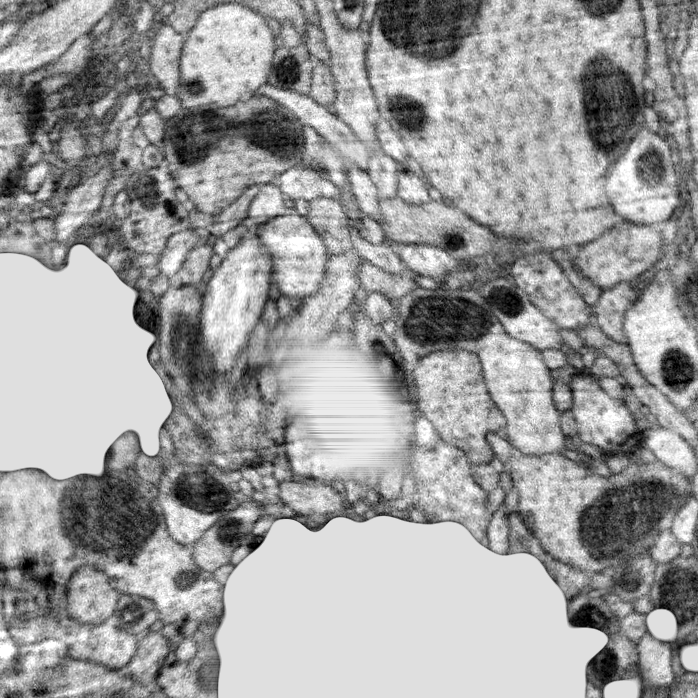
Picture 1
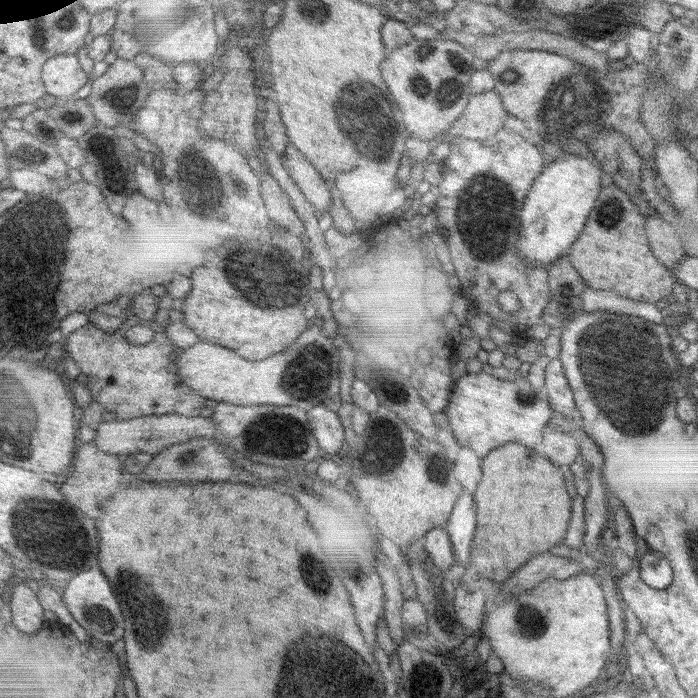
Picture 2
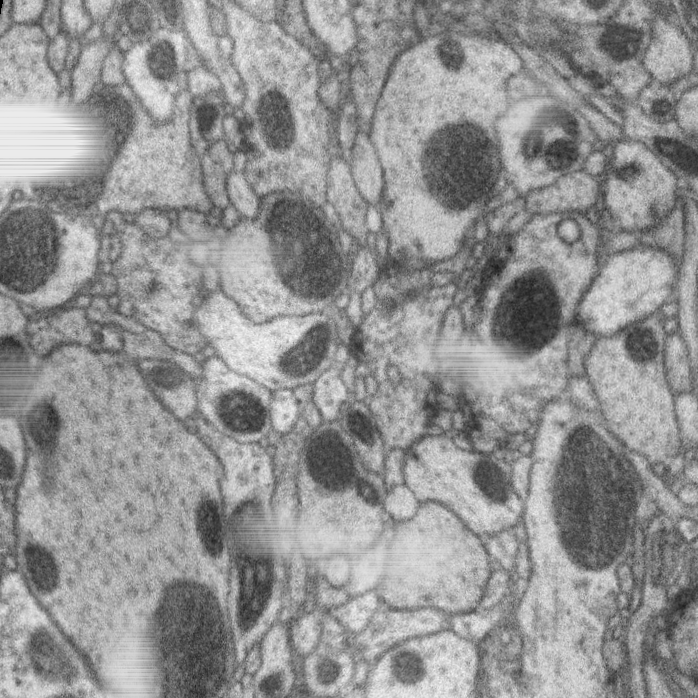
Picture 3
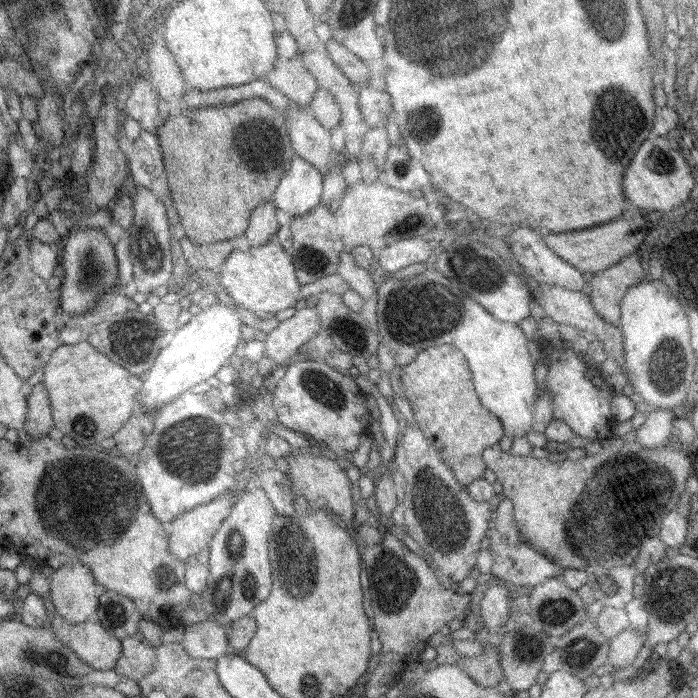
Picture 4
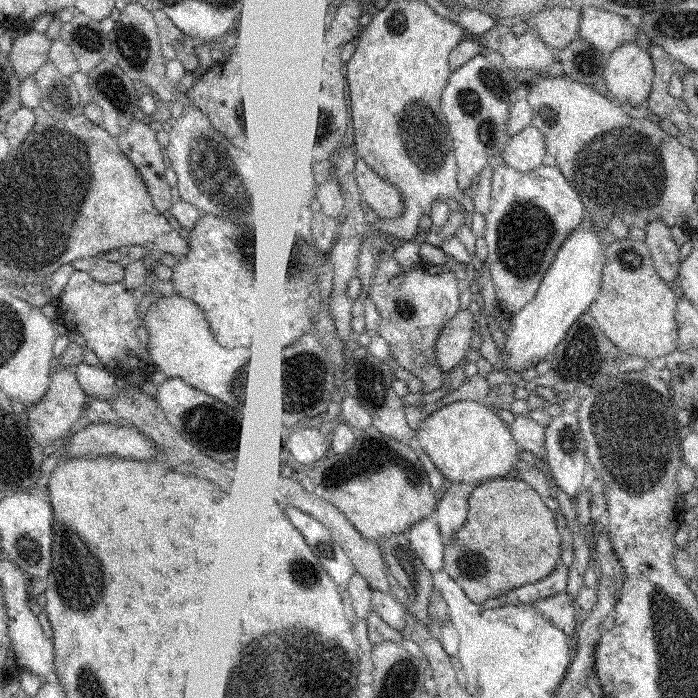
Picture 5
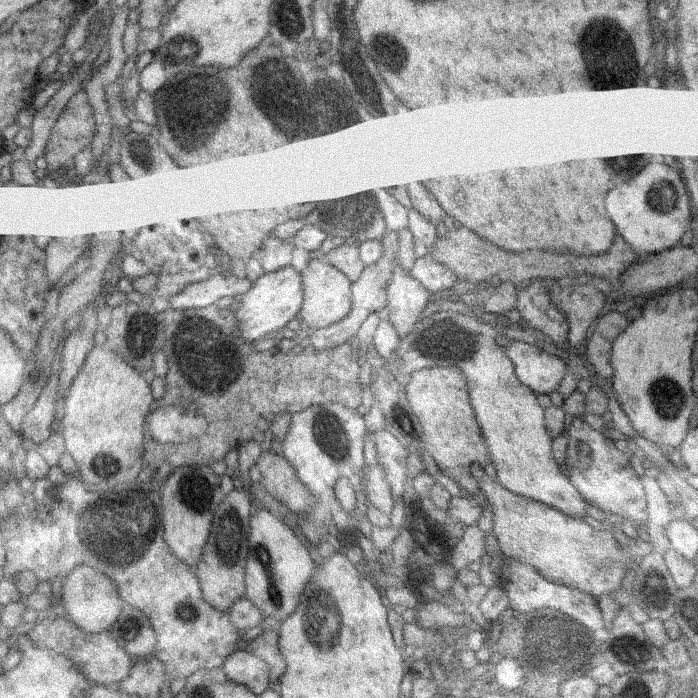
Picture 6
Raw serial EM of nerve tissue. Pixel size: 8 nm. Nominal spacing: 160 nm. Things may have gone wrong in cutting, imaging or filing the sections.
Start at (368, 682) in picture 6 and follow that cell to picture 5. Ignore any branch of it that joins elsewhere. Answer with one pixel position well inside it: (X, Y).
(392, 80)

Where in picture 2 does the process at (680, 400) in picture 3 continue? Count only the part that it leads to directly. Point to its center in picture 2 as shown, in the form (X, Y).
(696, 275)

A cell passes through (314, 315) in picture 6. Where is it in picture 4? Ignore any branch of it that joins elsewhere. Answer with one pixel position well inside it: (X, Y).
(261, 280)

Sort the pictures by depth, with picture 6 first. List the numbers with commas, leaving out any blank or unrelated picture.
6, 1, 4, 5, 2, 3

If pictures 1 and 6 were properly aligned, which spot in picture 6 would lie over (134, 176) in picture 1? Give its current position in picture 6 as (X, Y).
(126, 148)

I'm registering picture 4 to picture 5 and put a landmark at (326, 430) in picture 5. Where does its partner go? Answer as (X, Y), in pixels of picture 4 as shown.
(378, 274)

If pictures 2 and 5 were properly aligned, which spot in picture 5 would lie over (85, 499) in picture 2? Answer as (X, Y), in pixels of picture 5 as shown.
(43, 428)

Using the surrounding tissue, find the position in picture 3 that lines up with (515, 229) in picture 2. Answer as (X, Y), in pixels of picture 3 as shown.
(544, 320)

